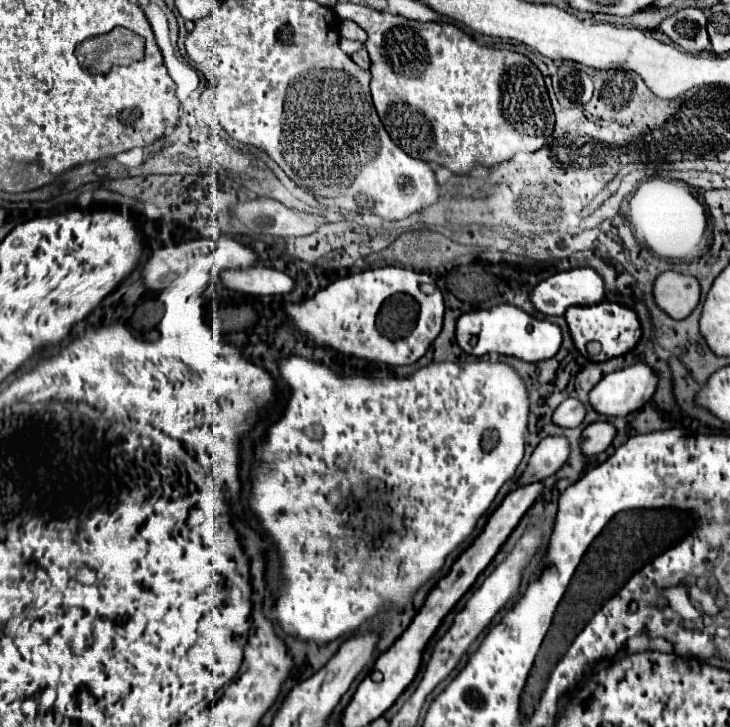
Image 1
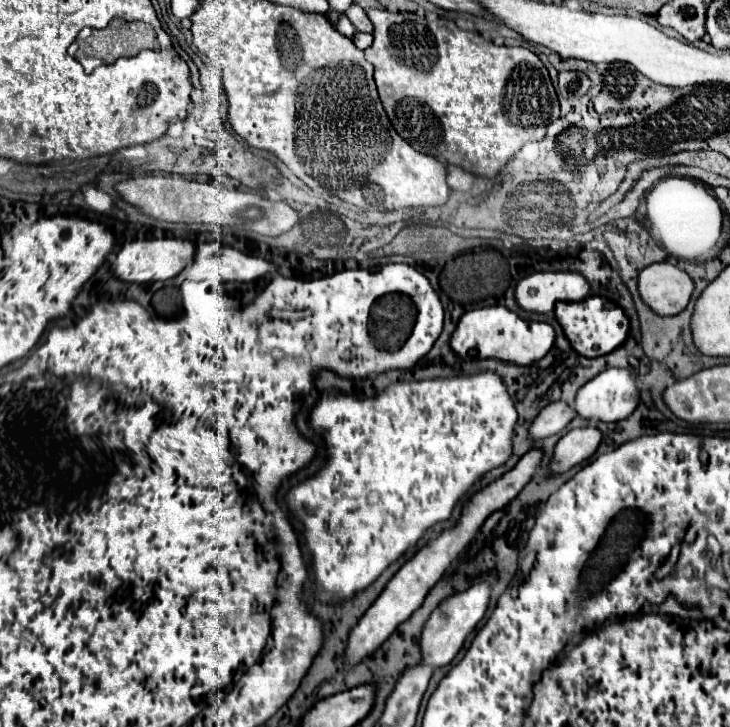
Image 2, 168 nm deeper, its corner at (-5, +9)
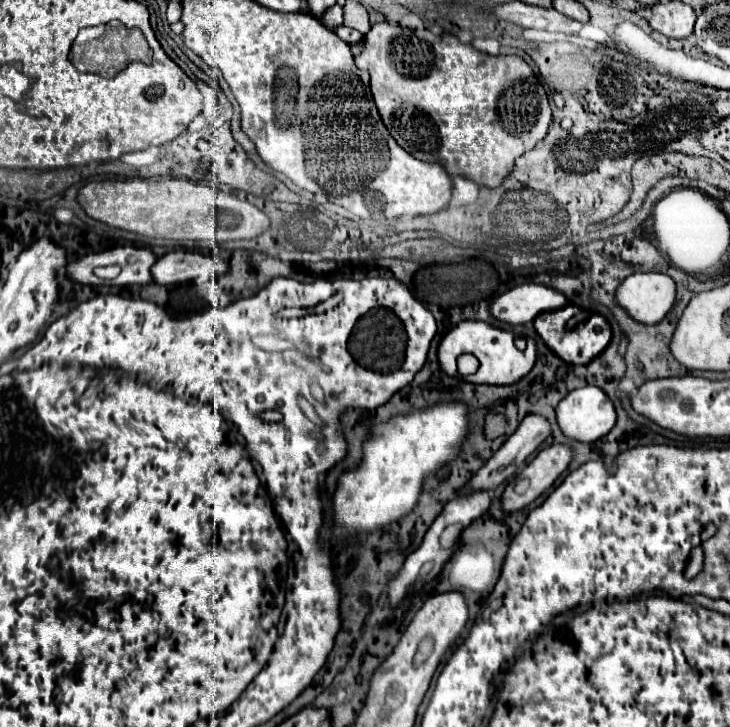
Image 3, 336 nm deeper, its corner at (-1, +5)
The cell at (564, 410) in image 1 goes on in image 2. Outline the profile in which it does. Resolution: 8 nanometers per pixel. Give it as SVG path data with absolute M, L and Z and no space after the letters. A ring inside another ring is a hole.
M564 400L560 402L552 402L548 404L546 408L540 410L540 414L536 416L536 420L532 422L530 426L530 436L534 440L540 440L540 438L546 438L546 436L552 436L552 434L558 434L560 430L564 430L572 418L576 418L576 410L574 406L566 404Z

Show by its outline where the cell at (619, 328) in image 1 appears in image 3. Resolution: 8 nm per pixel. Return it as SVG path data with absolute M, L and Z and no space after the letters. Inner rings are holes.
M564 306L560 310L540 314L534 320L534 330L544 340L544 344L568 364L588 364L608 346L612 338L612 330L604 320L604 316L576 306Z

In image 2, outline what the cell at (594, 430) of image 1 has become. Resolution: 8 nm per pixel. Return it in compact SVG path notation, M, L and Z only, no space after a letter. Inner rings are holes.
M594 426L570 430L566 436L558 440L554 448L554 458L550 462L550 470L554 474L560 474L588 460L596 452L600 440L602 440L602 432Z

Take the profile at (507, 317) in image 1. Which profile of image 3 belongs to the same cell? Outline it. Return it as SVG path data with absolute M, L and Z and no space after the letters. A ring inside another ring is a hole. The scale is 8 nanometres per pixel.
M466 320L460 322L456 328L452 328L440 342L438 346L438 364L440 370L452 378L458 378L456 372L456 358L464 352L474 354L480 360L480 368L474 376L466 378L466 382L470 384L490 384L490 386L508 386L508 384L516 384L520 378L524 378L534 362L536 362L536 346L534 340L528 340L524 350L518 350L514 344L514 334L494 328L486 322L476 322L476 320Z

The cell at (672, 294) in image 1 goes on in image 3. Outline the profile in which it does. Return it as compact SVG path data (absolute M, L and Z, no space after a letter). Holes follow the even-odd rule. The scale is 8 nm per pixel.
M640 272L628 276L616 288L614 298L632 320L652 326L660 322L672 308L676 298L676 284L666 274Z

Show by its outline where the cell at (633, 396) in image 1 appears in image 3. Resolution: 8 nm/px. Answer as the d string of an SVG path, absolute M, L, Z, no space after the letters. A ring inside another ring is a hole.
M598 386L572 390L556 408L556 420L566 438L594 442L616 424L614 404Z

